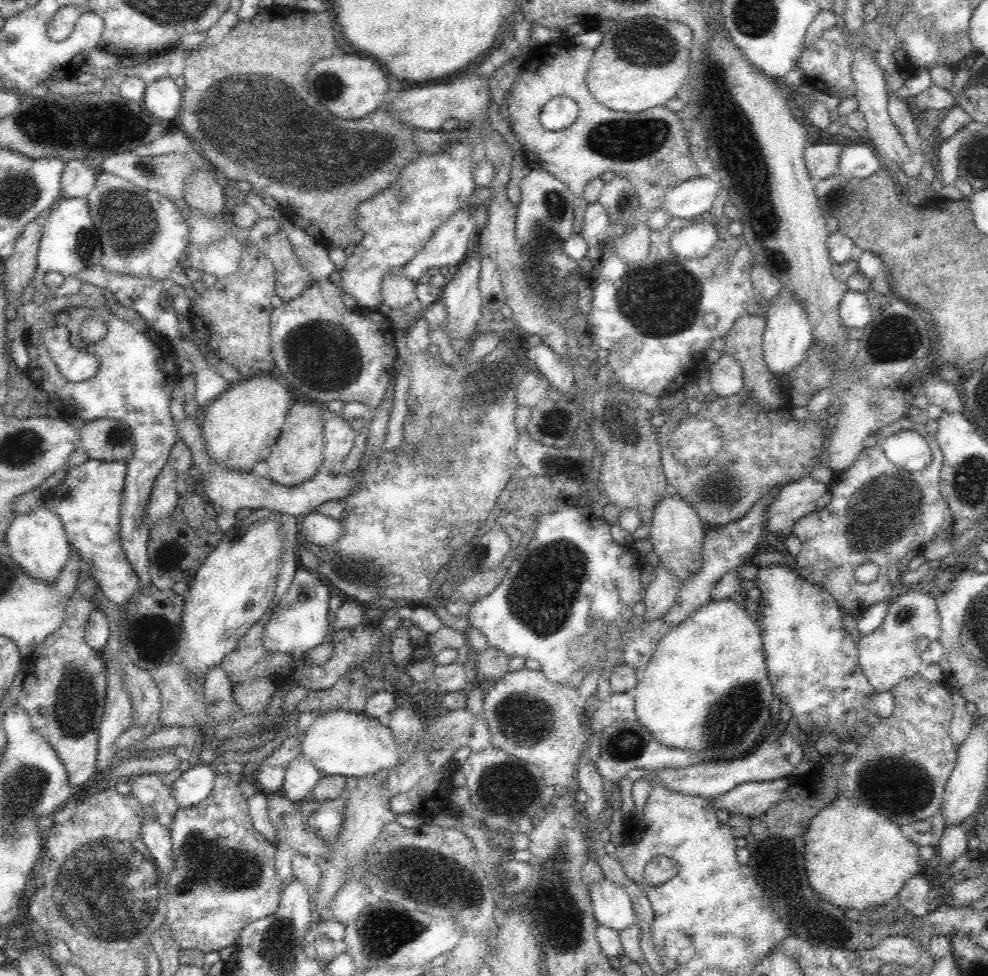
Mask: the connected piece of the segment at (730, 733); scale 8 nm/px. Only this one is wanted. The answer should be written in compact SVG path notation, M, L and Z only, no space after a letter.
M728 598L700 606L692 616L662 636L648 667L641 672L634 696L637 721L660 744L698 752L702 761L745 758L744 754L751 753L758 744L774 698L773 685L766 676L764 650L760 627L740 603Z

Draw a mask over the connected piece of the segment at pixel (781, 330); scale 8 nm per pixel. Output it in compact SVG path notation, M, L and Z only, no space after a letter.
M780 293L769 302L763 339L762 354L767 367L777 376L785 376L806 358L807 351L814 342L812 327L802 305L792 298L792 294Z

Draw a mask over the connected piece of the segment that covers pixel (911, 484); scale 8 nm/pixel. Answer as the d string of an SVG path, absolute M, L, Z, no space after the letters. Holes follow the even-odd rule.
M907 416L893 422L887 428L878 431L875 445L864 447L856 460L847 469L835 472L829 482L831 500L822 509L804 515L796 526L792 528L801 542L801 550L795 558L796 571L810 582L821 585L830 593L840 605L845 614L852 614L858 618L868 608L878 602L888 602L898 590L888 580L887 571L891 565L900 565L912 557L920 558L924 545L935 538L941 531L948 531L954 522L954 513L945 502L941 494L941 469L943 468L943 454L936 442L935 436L924 432L925 426L912 422ZM898 431L916 431L924 436L931 448L931 462L920 472L908 472L895 465L884 450L882 442L897 434ZM874 562L879 568L877 578L871 583L860 583L854 577L854 572L860 564Z

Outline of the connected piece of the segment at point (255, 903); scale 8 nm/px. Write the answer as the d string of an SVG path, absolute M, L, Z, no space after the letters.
M217 773L210 796L198 806L179 808L170 826L175 865L166 875L168 929L176 945L184 950L220 952L235 945L241 930L252 922L275 914L286 884L278 875L275 865L276 845L253 827L248 815L247 798L242 795L240 785L232 782L228 773Z

